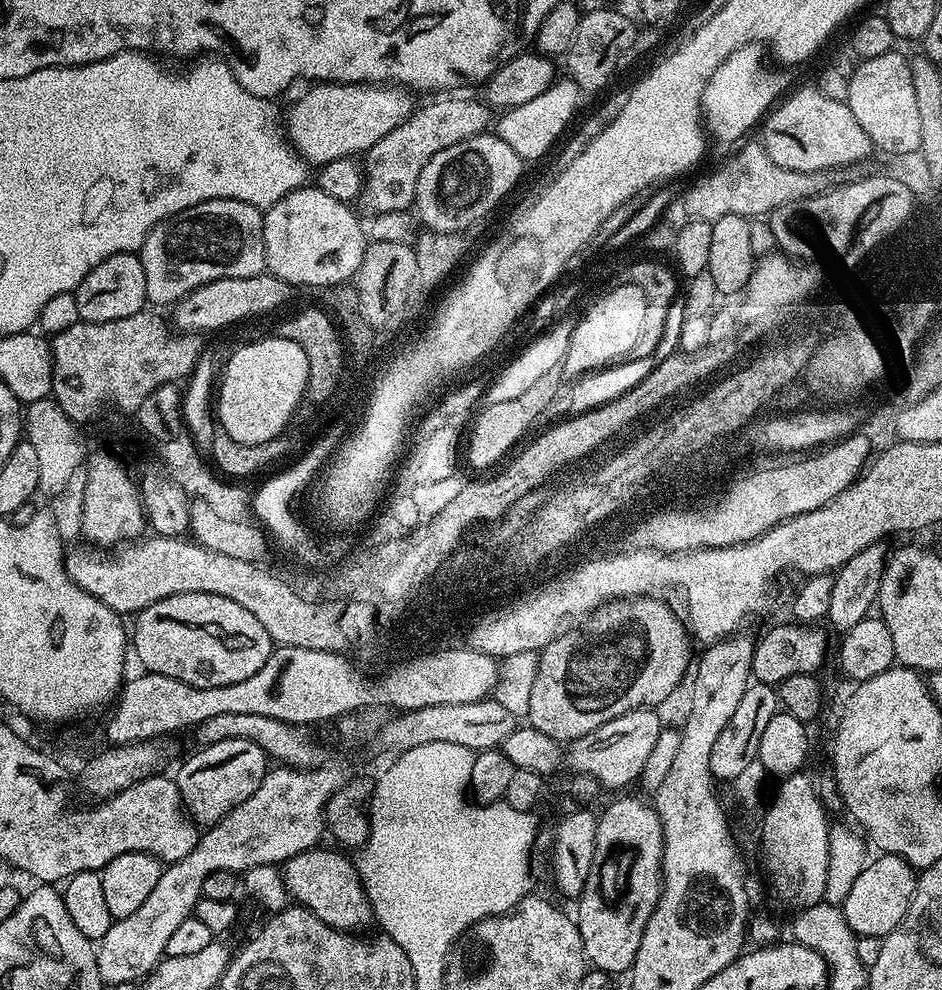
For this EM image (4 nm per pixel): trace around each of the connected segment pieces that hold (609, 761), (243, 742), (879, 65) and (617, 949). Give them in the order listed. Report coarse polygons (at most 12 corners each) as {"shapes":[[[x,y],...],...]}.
{"shapes":[[[656,708],[561,741],[518,726],[502,750],[548,778],[560,759],[601,789],[635,785],[658,742]],[[241,736],[174,772],[188,815],[211,826],[262,786],[270,758]],[[910,60],[859,61],[848,109],[873,149],[919,152]],[[651,803],[596,821],[578,897],[584,959],[627,973],[664,889]]]}

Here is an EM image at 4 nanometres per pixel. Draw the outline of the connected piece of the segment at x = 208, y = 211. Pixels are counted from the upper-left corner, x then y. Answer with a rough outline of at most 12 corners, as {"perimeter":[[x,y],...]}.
{"perimeter":[[207,200],[138,253],[147,303],[265,271],[264,212]]}

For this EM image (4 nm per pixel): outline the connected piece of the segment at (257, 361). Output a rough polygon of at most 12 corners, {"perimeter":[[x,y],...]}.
{"perimeter":[[298,342],[244,344],[218,380],[218,424],[264,440],[304,384]]}

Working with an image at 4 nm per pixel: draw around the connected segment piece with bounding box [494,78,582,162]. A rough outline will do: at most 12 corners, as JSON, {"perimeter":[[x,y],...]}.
{"perimeter":[[557,79],[507,109],[495,135],[521,161],[552,148],[582,91]]}

